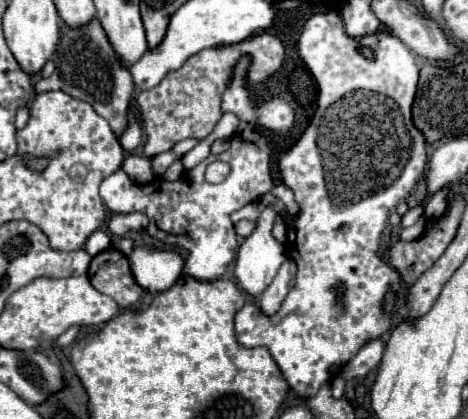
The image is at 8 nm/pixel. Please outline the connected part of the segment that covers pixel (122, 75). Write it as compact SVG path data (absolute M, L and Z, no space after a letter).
M93 18L89 24L77 28L65 28L59 48L51 58L55 62L55 72L49 78L41 78L35 82L35 92L47 90L65 90L73 98L89 102L99 116L103 116L113 132L121 136L125 130L125 110L129 108L129 100L133 94L133 78L129 68L121 64L121 58L113 50L101 22Z

